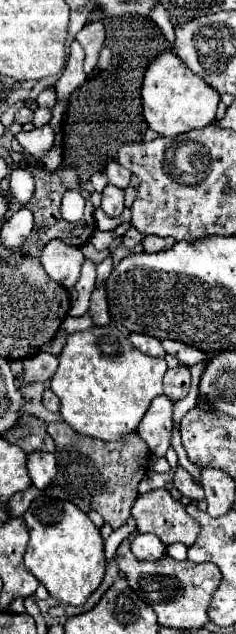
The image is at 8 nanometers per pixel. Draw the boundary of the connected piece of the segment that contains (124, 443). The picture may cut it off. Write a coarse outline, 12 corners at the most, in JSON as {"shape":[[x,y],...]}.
{"shape":[[48,423],[62,499],[124,525],[148,473],[138,433],[118,441]]}

